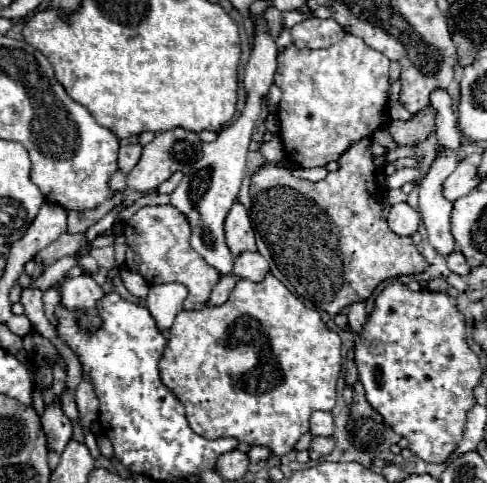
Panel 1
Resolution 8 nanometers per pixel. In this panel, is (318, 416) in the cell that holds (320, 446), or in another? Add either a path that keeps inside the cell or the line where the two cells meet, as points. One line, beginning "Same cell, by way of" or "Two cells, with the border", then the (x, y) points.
Two cells, with the border (312, 438), (320, 436), (333, 436)

